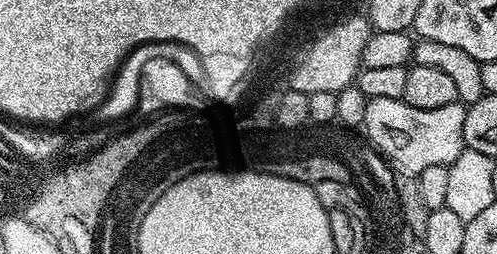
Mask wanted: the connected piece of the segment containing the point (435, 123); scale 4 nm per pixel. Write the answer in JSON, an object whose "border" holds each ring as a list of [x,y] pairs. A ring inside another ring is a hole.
{"border":[[[369,98],[365,104],[362,129],[367,130],[366,140],[386,161],[396,162],[404,174],[418,176],[425,168],[450,166],[465,149],[463,129],[467,106],[458,101],[445,104],[445,108],[413,108],[402,98],[381,100]]]}

